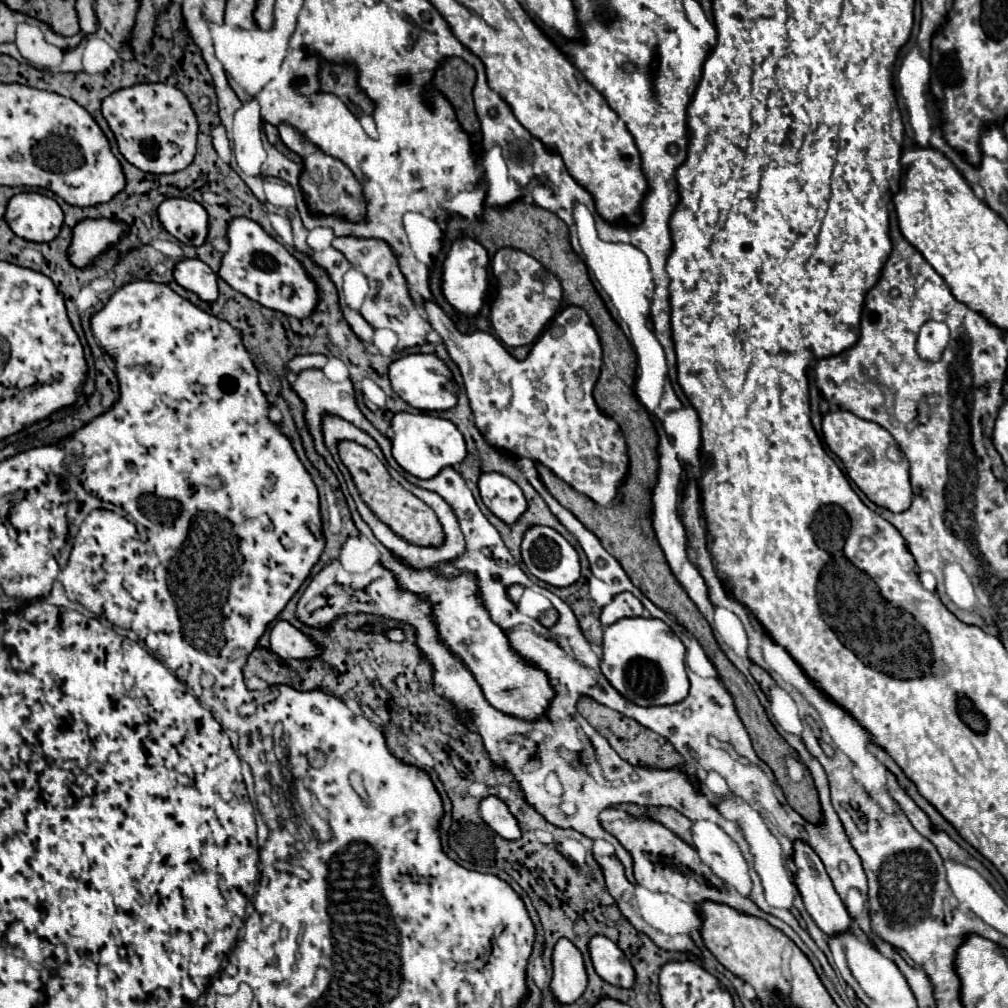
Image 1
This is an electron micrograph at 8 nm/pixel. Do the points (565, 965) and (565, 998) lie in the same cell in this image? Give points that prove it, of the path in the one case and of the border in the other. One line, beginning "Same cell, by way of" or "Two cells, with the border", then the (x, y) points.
Same cell, by way of (571, 982)

